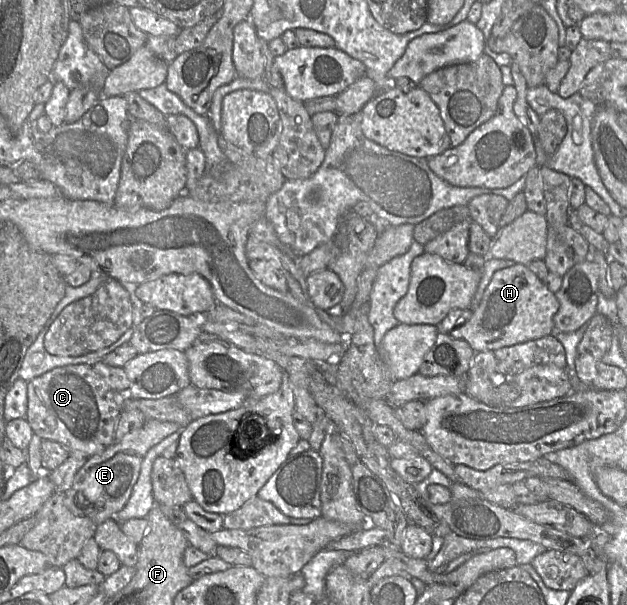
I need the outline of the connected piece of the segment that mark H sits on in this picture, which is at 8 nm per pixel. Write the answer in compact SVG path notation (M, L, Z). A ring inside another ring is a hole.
M516 263L493 274L470 319L449 335L465 340L475 352L494 351L552 334L558 309L555 294L526 265Z

